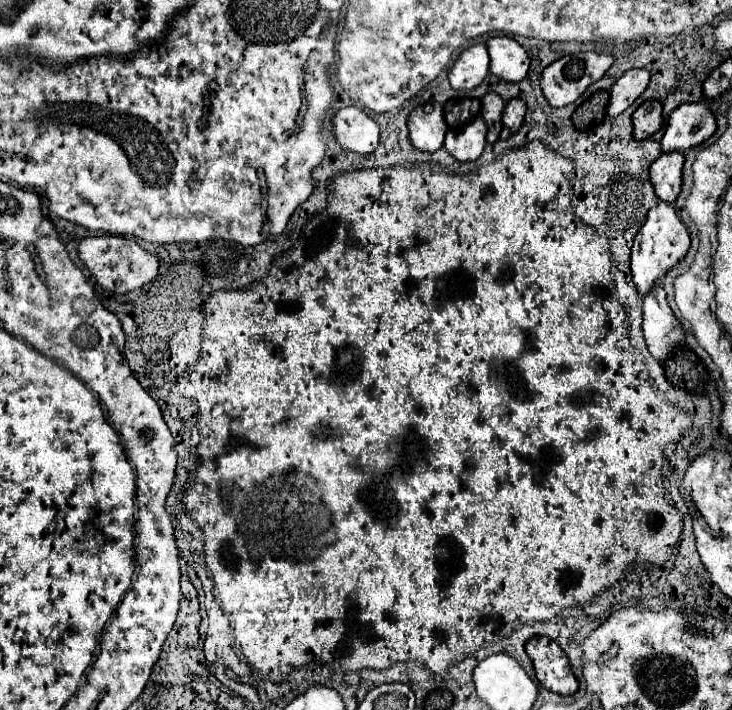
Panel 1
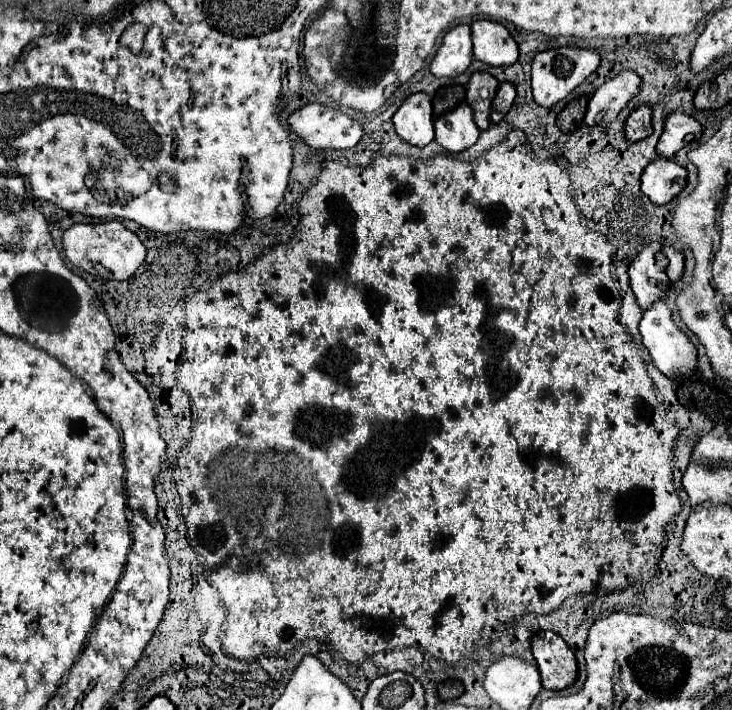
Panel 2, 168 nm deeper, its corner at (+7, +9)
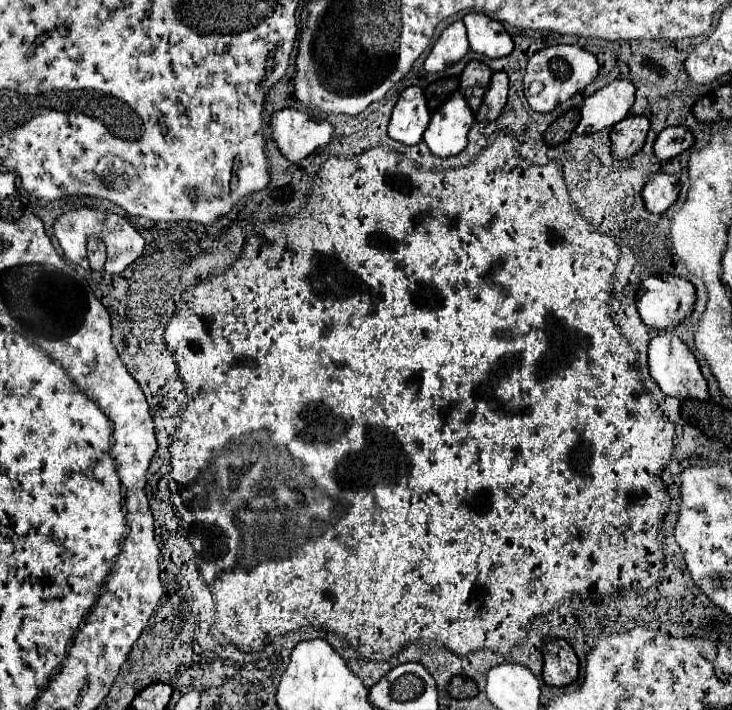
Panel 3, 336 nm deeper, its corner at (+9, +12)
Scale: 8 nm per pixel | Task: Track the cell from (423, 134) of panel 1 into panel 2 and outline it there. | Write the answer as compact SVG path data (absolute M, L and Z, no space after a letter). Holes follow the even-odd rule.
M426 93L410 95L392 117L396 133L410 145L424 147L434 139L432 103Z

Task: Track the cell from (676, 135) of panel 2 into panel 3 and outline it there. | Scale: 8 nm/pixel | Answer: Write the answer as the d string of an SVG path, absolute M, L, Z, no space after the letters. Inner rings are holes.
M682 126L666 128L658 134L658 140L654 144L654 154L662 162L666 162L670 158L676 158L684 150L688 150L692 144L694 144L694 136L688 128L682 128Z

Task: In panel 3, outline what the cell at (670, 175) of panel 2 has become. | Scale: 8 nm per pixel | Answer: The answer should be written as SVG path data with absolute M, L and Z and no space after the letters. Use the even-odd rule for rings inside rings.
M660 172L648 180L642 196L644 196L644 204L648 212L662 214L678 200L678 192L680 192L678 180L670 174Z

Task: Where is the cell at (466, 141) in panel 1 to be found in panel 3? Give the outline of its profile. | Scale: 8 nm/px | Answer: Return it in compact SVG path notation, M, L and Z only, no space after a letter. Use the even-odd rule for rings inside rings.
M454 92L432 116L424 132L424 142L428 144L430 152L440 158L456 156L466 148L466 136L472 124L474 114L468 108L468 102L464 96L460 96L460 92Z

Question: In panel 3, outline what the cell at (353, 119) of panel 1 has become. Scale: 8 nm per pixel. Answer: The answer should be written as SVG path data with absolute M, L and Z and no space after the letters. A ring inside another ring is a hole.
M296 108L274 112L270 118L270 130L278 150L292 164L304 160L316 148L328 144L334 136L330 122L314 120Z

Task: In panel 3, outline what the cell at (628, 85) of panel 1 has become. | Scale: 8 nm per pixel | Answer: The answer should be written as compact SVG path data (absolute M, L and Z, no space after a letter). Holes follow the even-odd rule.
M614 80L588 96L582 106L582 118L576 134L592 134L624 120L634 104L634 84L630 80Z

